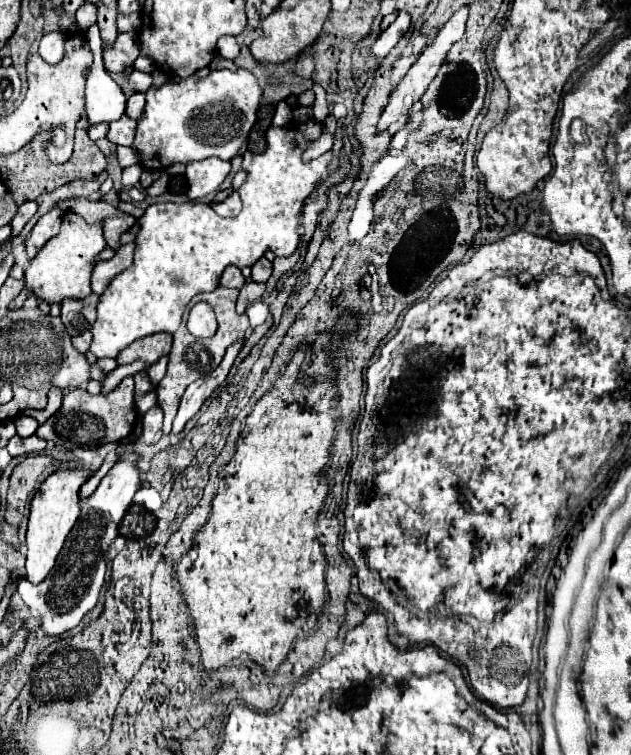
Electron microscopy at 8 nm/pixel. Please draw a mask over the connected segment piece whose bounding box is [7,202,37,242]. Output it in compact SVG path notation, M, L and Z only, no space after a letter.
M25 202L25 204L21 204L19 208L17 208L17 214L13 216L13 220L11 220L11 236L7 238L7 242L11 242L15 236L19 236L19 232L23 230L23 226L29 222L29 218L33 216L37 212L37 202Z

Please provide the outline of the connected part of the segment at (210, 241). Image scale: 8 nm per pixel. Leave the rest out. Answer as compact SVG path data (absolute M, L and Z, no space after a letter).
M269 128L267 134L267 148L263 154L245 152L243 154L243 170L247 172L247 180L239 188L239 196L243 200L243 210L237 218L221 218L213 212L209 204L191 202L191 204L151 204L145 214L139 218L141 230L137 234L137 252L133 264L119 272L105 292L99 296L97 304L97 320L91 328L93 342L91 352L97 358L117 358L121 350L125 350L133 340L143 336L151 336L155 332L169 332L173 334L179 324L181 316L195 294L211 292L219 286L219 278L229 264L237 268L253 266L265 250L275 252L275 256L291 256L299 244L299 236L295 234L297 228L297 212L303 206L303 200L313 192L315 184L323 174L327 174L327 166L331 162L331 152L323 154L321 158L303 164L301 154L311 144L305 140L301 130L297 128Z

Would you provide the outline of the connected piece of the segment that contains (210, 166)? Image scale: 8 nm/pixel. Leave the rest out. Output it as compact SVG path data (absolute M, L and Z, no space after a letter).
M205 158L199 162L187 164L185 178L189 184L189 190L187 190L189 200L197 200L215 192L221 186L221 182L227 178L229 170L231 170L231 164L219 158Z

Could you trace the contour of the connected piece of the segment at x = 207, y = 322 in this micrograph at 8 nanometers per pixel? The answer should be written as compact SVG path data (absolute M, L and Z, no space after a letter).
M203 301L197 303L189 313L187 328L195 338L213 336L217 330L217 318L212 307Z

